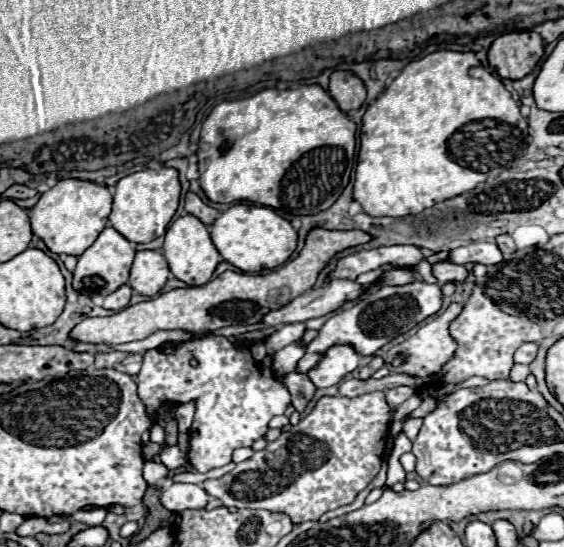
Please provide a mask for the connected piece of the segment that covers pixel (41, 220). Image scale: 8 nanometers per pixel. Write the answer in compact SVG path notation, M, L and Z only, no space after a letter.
M66 178L44 192L30 210L32 232L44 240L52 252L80 256L82 250L86 250L86 246L90 246L90 242L94 242L94 238L98 238L98 234L108 226L110 208L112 194L106 186L78 178Z

